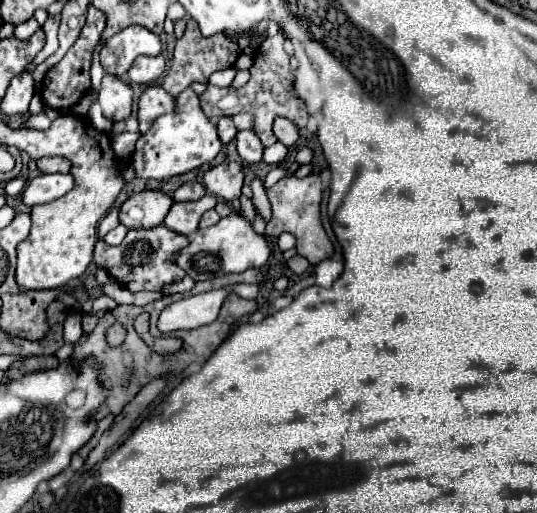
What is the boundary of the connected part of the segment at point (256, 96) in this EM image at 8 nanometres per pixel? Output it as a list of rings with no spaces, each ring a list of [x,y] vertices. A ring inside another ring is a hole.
[[[279,33],[275,37],[267,37],[253,55],[251,65],[251,79],[243,87],[213,87],[209,85],[207,91],[201,95],[201,107],[207,117],[223,117],[229,115],[229,111],[243,111],[251,113],[253,119],[253,131],[263,141],[265,147],[273,145],[277,137],[273,135],[273,121],[275,117],[309,117],[307,107],[301,103],[301,99],[293,93],[293,71],[291,71],[291,55],[283,49],[285,35]],[[287,111],[287,113],[285,113]],[[289,111],[295,111],[289,115]]]

